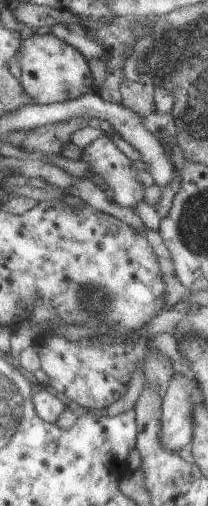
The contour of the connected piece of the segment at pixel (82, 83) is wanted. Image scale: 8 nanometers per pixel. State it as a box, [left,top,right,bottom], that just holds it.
[17,34,94,105]

